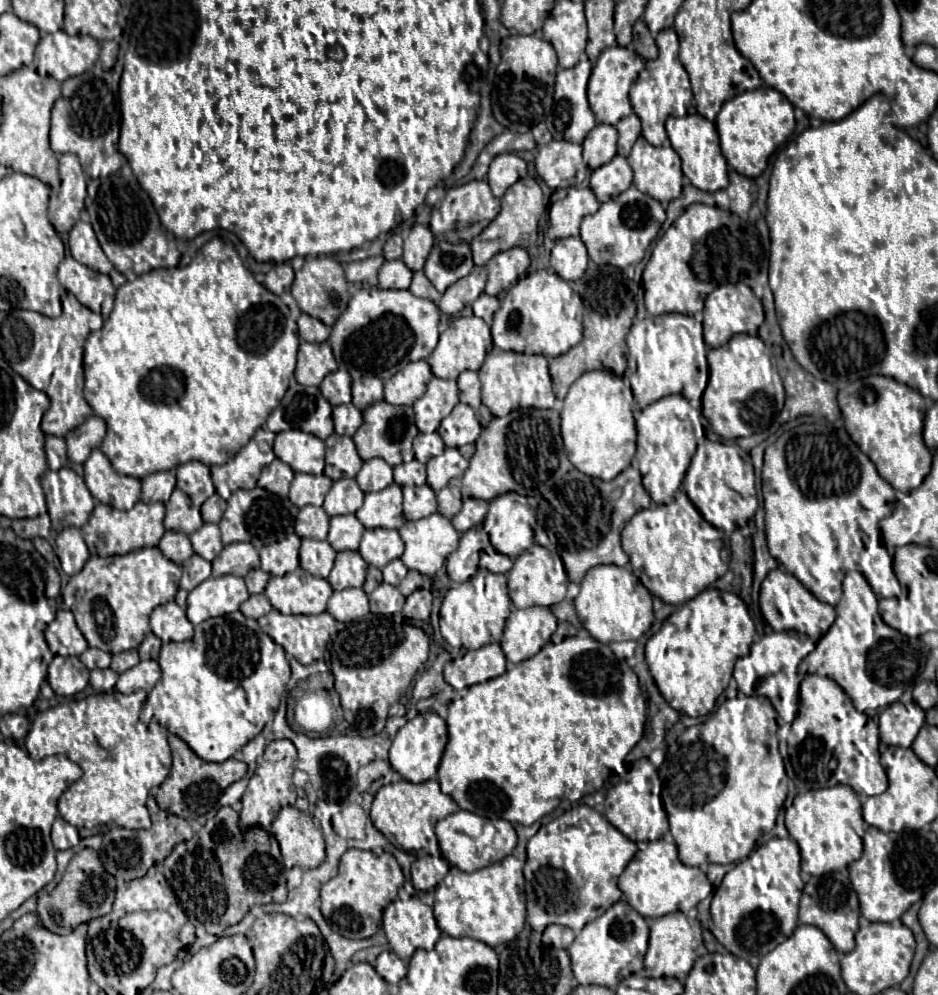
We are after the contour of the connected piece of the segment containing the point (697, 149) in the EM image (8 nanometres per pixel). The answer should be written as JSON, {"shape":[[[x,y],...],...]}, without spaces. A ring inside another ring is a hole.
{"shape":[[[686,115],[686,117],[670,117],[666,121],[666,131],[674,151],[682,159],[682,171],[690,179],[690,183],[702,191],[720,191],[728,187],[728,165],[720,151],[718,131],[712,121],[702,115]]]}

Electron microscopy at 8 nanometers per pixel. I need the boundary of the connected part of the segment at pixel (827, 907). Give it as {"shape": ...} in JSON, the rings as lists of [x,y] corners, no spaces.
{"shape":[[[832,871],[826,875],[810,877],[806,887],[802,889],[800,897],[800,923],[814,925],[830,937],[832,945],[838,949],[838,953],[848,953],[854,949],[854,935],[858,931],[858,917],[860,917],[860,903],[858,895],[850,883],[848,871]]]}

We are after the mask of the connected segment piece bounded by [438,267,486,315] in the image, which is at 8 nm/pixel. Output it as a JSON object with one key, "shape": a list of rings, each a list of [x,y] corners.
{"shape":[[[474,267],[470,275],[462,277],[462,281],[456,281],[454,285],[450,285],[450,289],[446,289],[446,293],[438,303],[440,311],[448,315],[460,313],[466,305],[472,305],[482,295],[484,285],[486,285],[486,267]]]}

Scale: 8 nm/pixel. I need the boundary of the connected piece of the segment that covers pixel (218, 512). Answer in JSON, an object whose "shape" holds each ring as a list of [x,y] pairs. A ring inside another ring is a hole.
{"shape":[[[212,495],[210,499],[206,499],[204,501],[204,505],[202,505],[202,519],[206,521],[206,523],[220,523],[220,519],[222,519],[222,505],[220,505],[220,495]]]}

